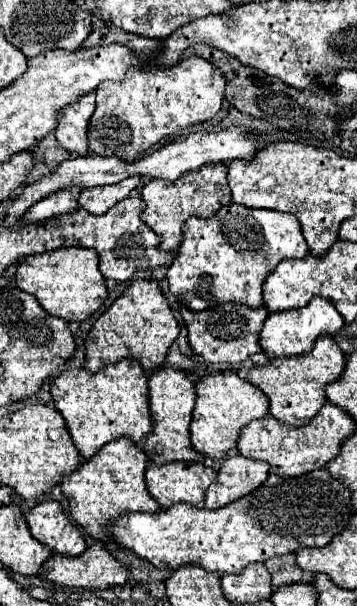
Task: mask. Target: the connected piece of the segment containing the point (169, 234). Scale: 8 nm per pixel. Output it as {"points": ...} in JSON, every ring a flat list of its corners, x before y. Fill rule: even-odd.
{"points":[[205,164,201,170,183,174,177,182,169,180,151,180,143,190,141,198,145,200,147,208,141,214,143,222,159,234,161,248,169,252,177,252,177,248,183,242,183,224,191,216,201,216,201,218,211,218,221,206,231,202,231,190,227,186,227,168,225,164]]}

